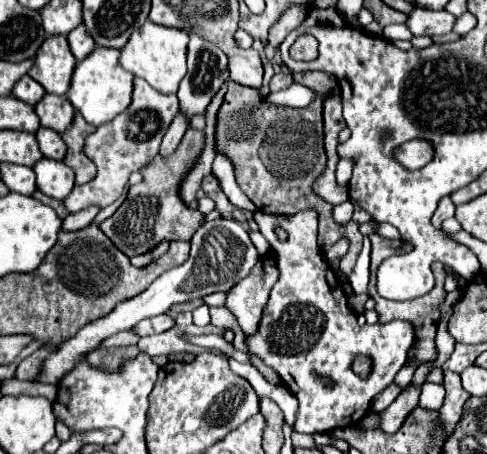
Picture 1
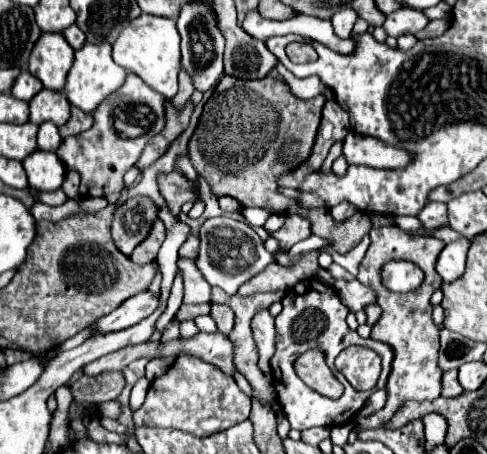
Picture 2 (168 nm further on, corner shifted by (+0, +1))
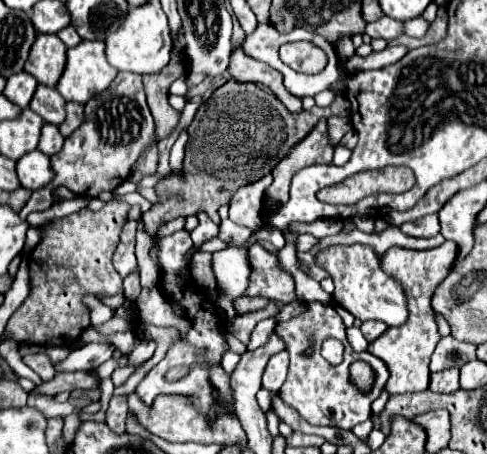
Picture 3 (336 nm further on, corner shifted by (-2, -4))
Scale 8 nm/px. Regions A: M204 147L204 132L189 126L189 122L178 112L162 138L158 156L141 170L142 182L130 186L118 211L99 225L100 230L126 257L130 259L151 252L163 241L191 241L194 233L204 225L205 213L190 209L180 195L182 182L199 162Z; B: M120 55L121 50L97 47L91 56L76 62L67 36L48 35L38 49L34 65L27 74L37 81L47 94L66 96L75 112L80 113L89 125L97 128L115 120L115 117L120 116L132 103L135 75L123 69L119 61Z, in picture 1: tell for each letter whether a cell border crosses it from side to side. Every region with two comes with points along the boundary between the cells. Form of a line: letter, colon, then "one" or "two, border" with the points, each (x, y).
A: two, border (188, 125), (173, 152), (168, 155), (158, 155)
B: two, border (77, 62), (71, 79), (65, 95)

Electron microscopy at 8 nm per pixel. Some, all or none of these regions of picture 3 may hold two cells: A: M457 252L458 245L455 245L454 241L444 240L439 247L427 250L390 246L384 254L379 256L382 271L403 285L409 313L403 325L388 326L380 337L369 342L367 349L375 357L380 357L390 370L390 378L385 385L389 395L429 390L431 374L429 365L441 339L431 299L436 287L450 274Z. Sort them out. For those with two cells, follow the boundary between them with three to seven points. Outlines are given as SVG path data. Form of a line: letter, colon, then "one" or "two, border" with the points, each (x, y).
A: one

